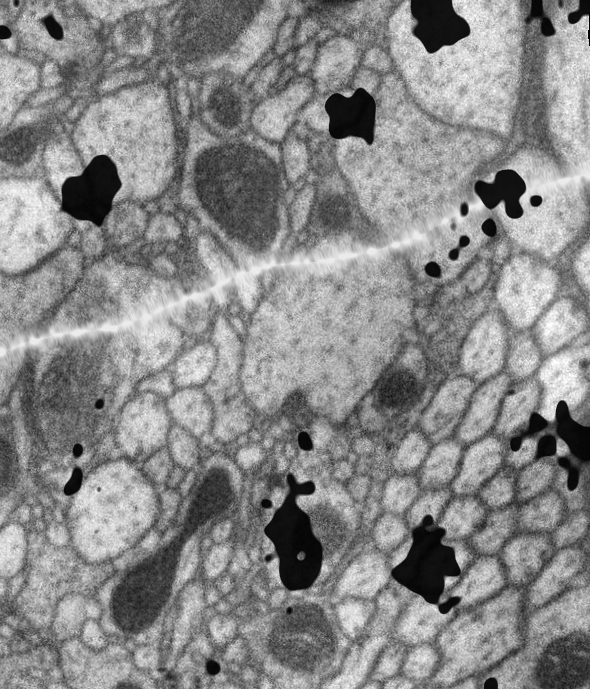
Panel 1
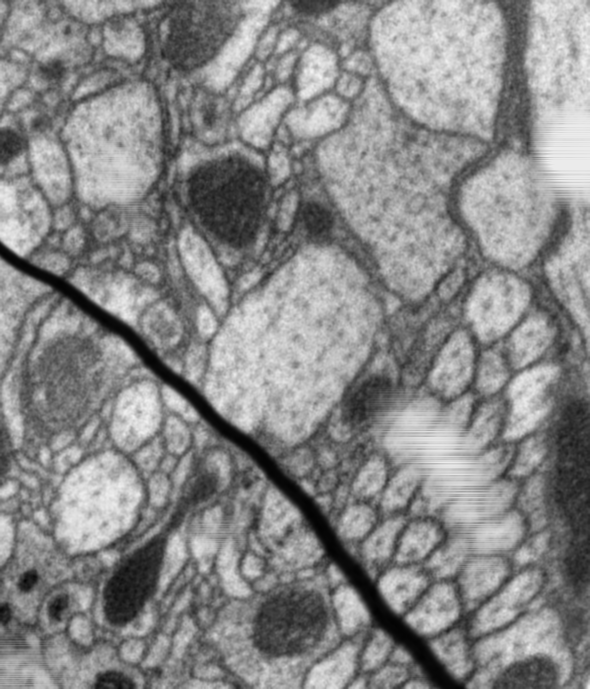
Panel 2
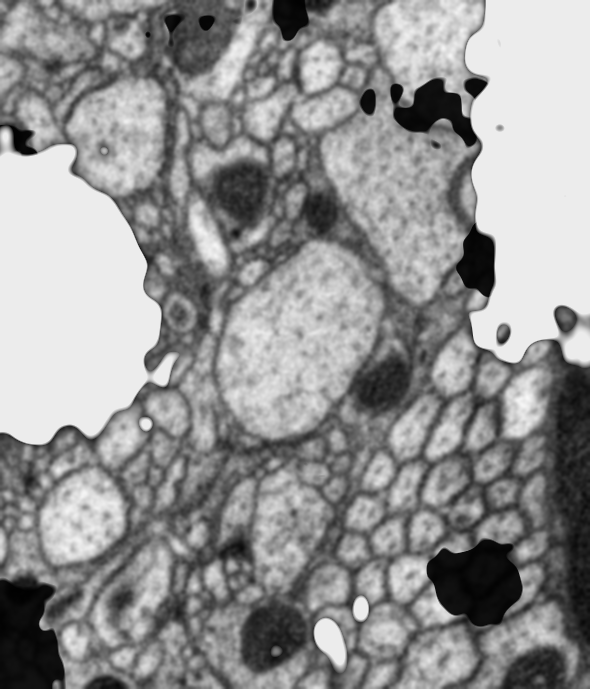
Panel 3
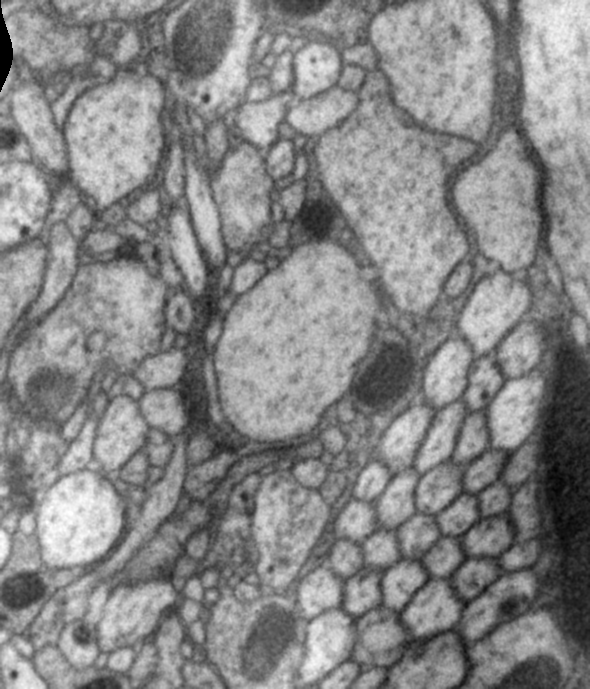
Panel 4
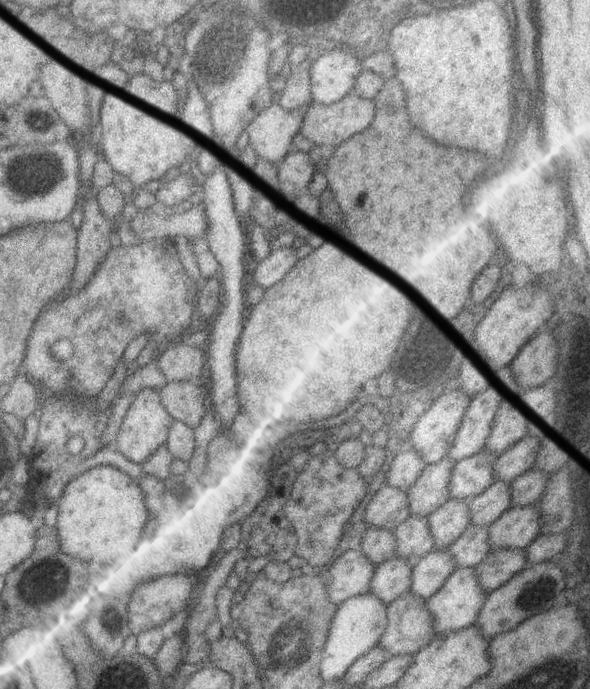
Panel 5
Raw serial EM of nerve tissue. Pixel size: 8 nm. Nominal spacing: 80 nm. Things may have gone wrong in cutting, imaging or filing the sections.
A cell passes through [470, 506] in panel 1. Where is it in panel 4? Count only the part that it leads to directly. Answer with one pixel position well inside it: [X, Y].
[419, 533]

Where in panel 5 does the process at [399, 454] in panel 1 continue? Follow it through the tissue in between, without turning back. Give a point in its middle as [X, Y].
[405, 469]

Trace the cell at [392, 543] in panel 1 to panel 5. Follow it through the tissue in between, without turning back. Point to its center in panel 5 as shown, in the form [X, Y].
[378, 545]

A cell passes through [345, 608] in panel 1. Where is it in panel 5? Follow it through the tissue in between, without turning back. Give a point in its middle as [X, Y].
[359, 622]

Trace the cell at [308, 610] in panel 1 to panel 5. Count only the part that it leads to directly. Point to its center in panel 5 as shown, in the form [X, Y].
[287, 623]

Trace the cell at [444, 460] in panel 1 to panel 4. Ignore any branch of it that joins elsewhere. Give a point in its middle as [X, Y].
[396, 504]

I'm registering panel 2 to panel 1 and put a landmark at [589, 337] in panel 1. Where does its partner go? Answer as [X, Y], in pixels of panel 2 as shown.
[564, 344]

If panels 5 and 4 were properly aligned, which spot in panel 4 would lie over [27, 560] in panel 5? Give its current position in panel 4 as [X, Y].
[6, 568]

